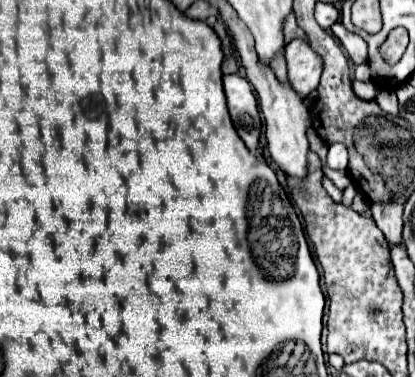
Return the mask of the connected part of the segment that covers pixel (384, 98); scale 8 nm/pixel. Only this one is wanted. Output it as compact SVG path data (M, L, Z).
M380 91L375 100L385 113L397 115L399 105L397 96L394 93L393 91Z

